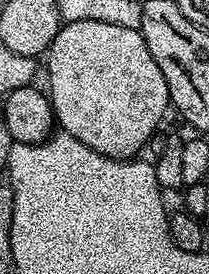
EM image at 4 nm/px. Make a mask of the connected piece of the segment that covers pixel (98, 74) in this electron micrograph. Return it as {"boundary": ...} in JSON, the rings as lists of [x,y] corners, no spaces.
{"boundary":[[[97,20],[68,22],[60,25],[57,36],[51,41],[51,49],[45,55],[45,61],[47,61],[47,82],[51,85],[51,90],[49,89],[51,107],[55,109],[55,120],[62,133],[81,140],[81,144],[89,144],[89,148],[110,158],[131,160],[136,157],[137,152],[142,151],[143,142],[149,140],[149,136],[153,136],[160,129],[159,121],[162,120],[163,113],[169,110],[169,88],[165,84],[165,76],[161,76],[161,68],[157,68],[157,60],[153,60],[153,56],[139,31],[133,28],[119,30],[117,24],[100,24]]]}

